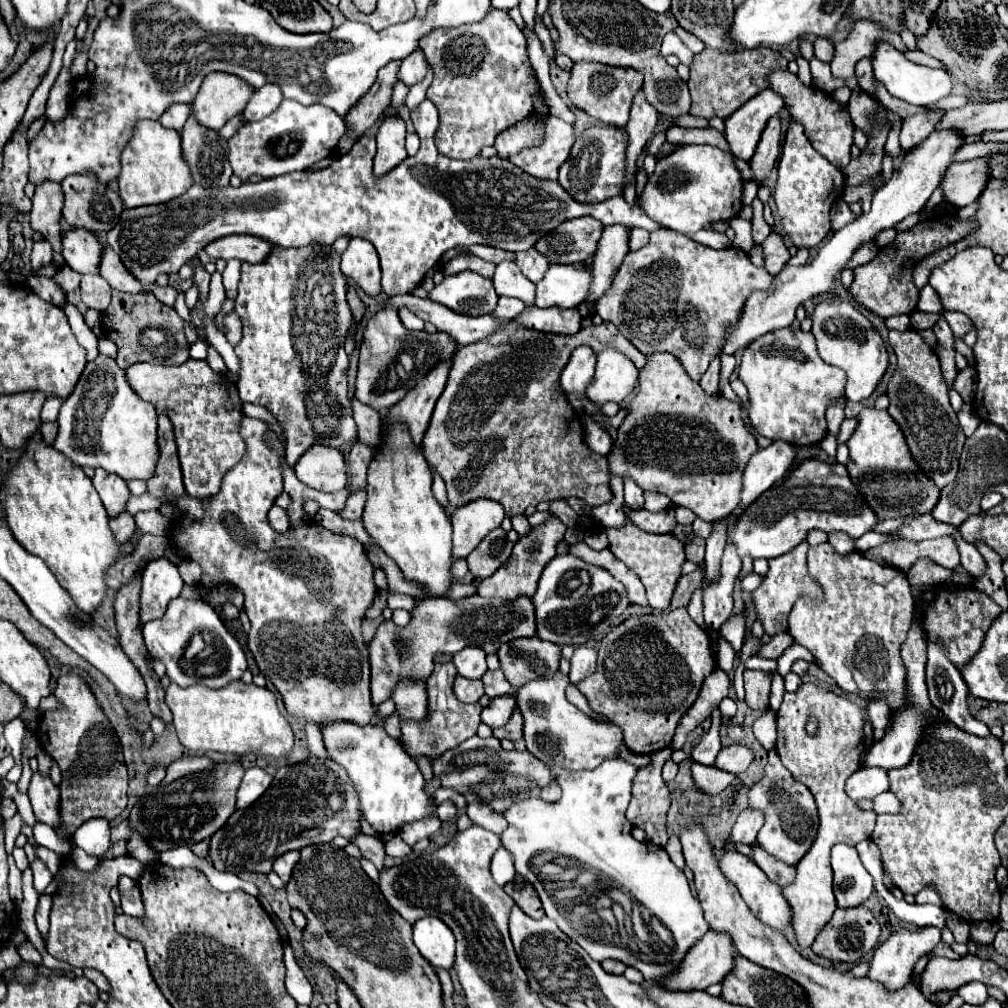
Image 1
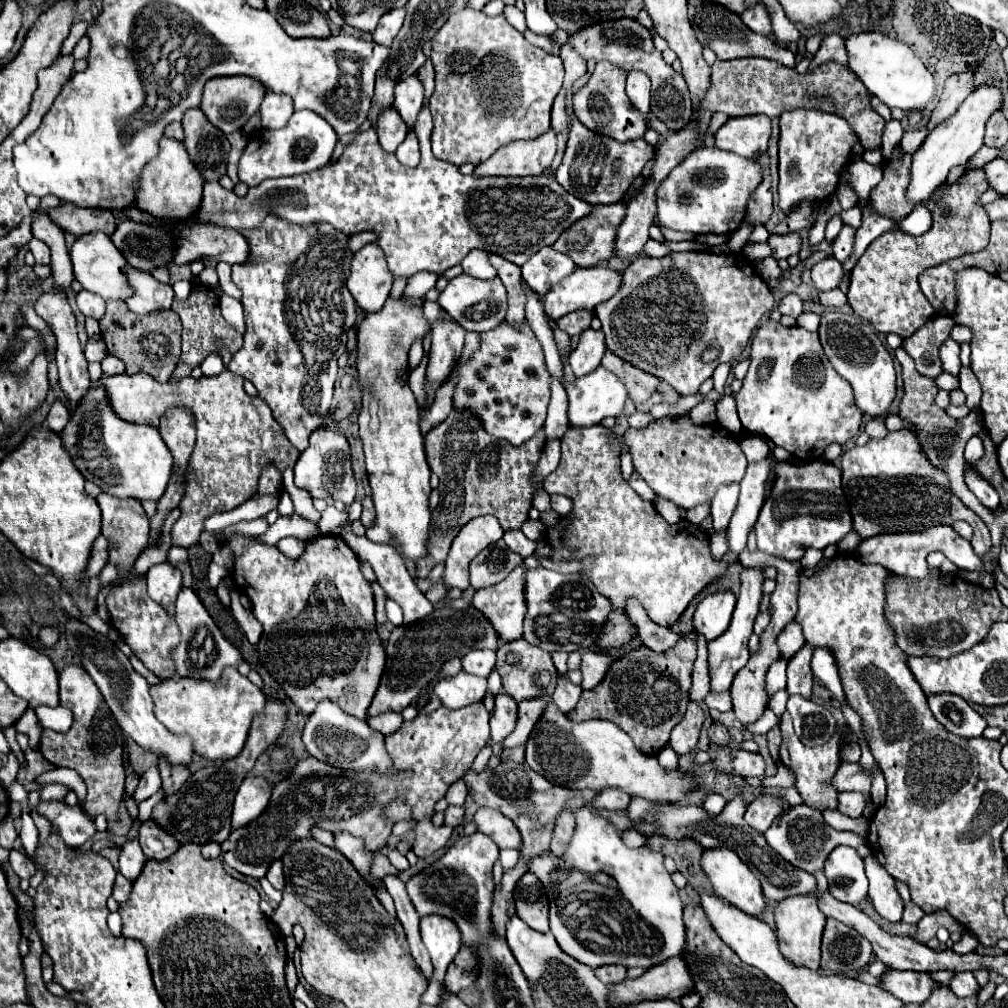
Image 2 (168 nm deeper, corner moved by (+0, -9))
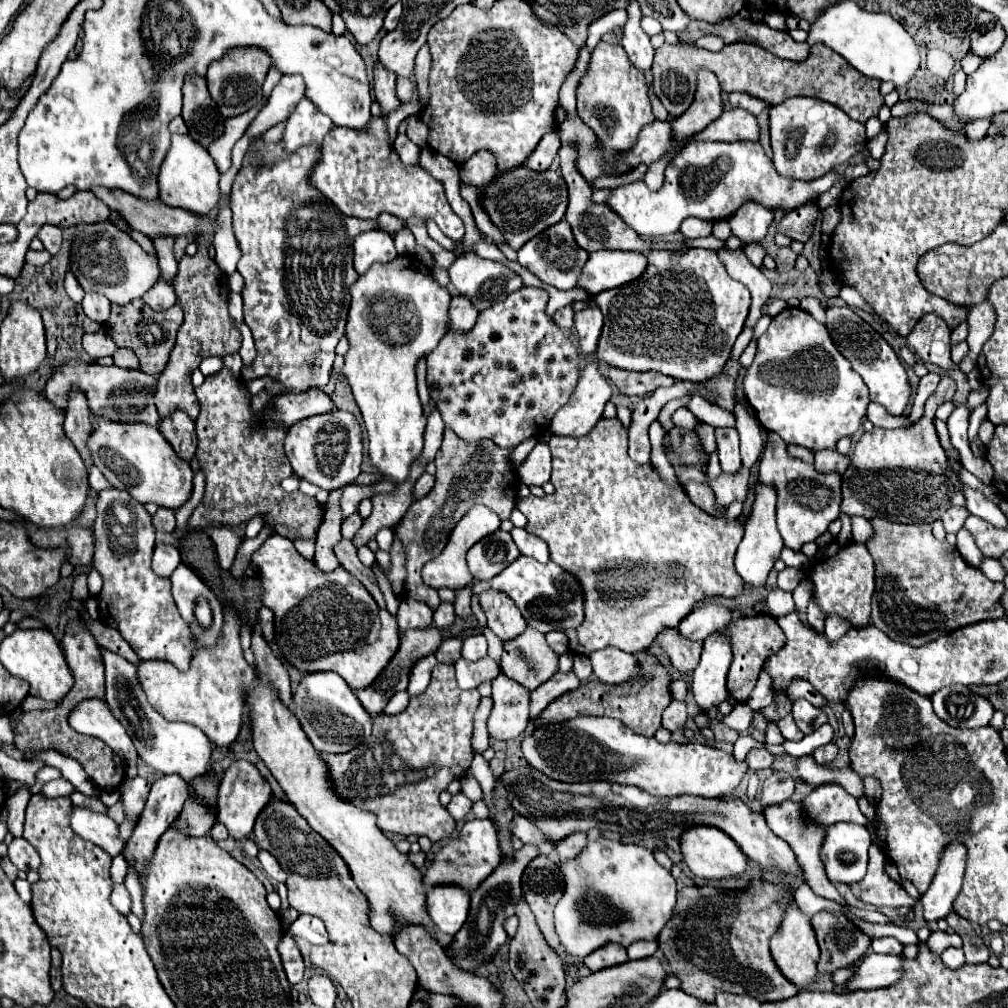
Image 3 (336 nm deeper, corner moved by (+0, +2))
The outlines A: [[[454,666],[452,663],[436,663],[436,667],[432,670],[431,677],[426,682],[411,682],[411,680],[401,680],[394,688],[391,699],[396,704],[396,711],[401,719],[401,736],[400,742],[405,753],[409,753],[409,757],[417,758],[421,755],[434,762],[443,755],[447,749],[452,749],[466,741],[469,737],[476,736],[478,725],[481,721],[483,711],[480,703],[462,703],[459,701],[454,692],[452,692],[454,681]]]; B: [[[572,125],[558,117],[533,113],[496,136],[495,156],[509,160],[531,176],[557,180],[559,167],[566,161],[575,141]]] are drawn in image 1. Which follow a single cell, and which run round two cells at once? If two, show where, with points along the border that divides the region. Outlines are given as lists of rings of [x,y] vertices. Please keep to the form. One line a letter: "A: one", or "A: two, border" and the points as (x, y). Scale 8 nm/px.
A: two, border (425, 682), (426, 715), (419, 720), (401, 720)
B: two, border (548, 115), (544, 128), (543, 143), (534, 147), (524, 148), (509, 159)

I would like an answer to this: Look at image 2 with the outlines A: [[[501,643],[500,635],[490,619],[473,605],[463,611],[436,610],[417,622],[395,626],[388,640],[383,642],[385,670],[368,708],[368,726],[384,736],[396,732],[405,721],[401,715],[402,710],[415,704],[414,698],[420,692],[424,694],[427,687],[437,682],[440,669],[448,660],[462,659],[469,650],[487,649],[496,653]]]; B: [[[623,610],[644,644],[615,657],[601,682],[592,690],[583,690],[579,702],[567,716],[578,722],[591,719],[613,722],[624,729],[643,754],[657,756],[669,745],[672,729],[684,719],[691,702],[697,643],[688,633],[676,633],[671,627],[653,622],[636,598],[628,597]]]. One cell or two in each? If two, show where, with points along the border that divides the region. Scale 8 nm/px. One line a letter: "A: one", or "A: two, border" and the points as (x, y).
A: two, border (400, 713), (396, 711), (383, 711), (368, 717)
B: two, border (679, 633), (675, 643), (662, 652), (652, 650), (644, 643)

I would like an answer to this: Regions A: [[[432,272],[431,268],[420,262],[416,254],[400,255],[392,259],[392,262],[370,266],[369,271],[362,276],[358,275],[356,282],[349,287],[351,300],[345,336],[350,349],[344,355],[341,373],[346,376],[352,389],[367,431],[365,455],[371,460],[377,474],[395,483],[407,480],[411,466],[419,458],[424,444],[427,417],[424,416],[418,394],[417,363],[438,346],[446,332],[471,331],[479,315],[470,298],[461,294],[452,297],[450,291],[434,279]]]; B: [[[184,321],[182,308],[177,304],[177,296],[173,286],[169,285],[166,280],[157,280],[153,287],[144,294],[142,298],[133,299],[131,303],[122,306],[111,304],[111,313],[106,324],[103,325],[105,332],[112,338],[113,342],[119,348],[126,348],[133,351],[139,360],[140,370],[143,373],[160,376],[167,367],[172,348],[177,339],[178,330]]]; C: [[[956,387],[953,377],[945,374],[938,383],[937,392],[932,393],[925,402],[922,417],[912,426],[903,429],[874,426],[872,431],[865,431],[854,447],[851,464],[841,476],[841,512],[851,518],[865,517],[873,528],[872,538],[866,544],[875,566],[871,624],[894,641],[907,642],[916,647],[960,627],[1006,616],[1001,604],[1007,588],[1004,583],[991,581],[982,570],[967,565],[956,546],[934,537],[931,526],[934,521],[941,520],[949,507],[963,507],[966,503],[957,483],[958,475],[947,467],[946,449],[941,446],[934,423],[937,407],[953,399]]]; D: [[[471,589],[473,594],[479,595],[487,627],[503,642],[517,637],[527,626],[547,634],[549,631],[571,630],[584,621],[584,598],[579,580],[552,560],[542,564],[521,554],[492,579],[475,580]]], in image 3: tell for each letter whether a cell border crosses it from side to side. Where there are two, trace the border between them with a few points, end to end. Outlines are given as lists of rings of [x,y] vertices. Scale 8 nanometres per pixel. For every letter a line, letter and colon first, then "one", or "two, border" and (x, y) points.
A: two, border (453, 297), (448, 303), (449, 331)
B: two, border (142, 298), (154, 310), (165, 310), (169, 306), (176, 304)
C: two, border (869, 519), (881, 517), (893, 522), (928, 522), (930, 524)
D: two, border (479, 595), (489, 588), (502, 591), (517, 607), (527, 625)

